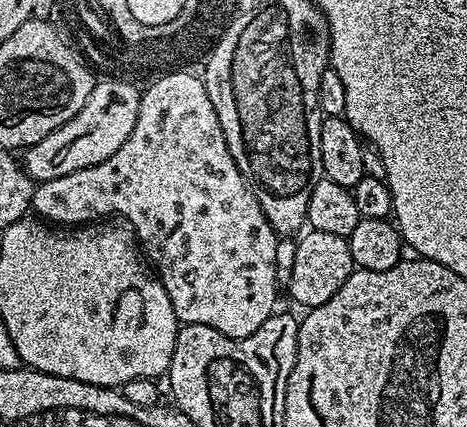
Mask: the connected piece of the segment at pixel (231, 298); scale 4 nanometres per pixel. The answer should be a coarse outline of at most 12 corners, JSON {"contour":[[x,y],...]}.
{"contour":[[204,80],[142,92],[115,155],[40,182],[57,227],[118,213],[178,322],[274,316],[279,235]]}

